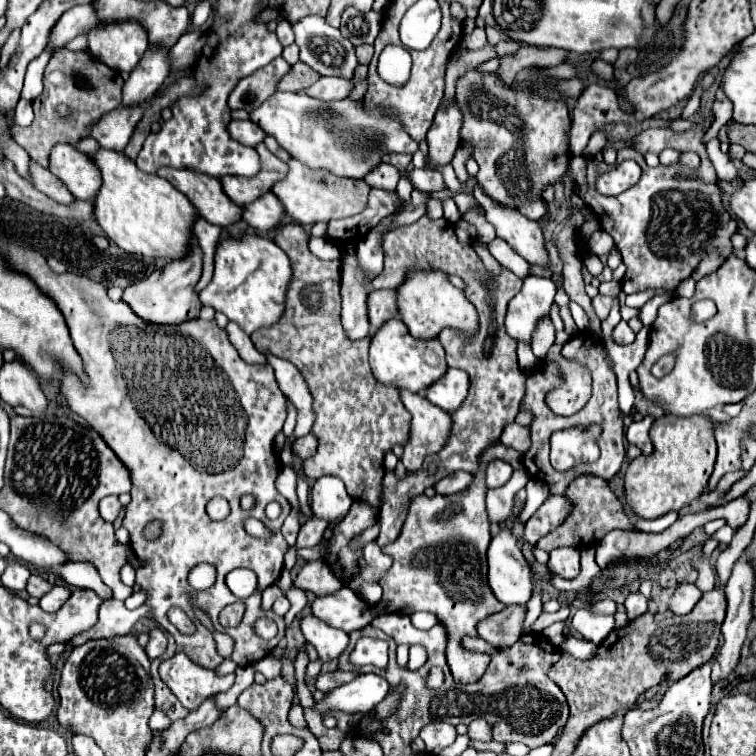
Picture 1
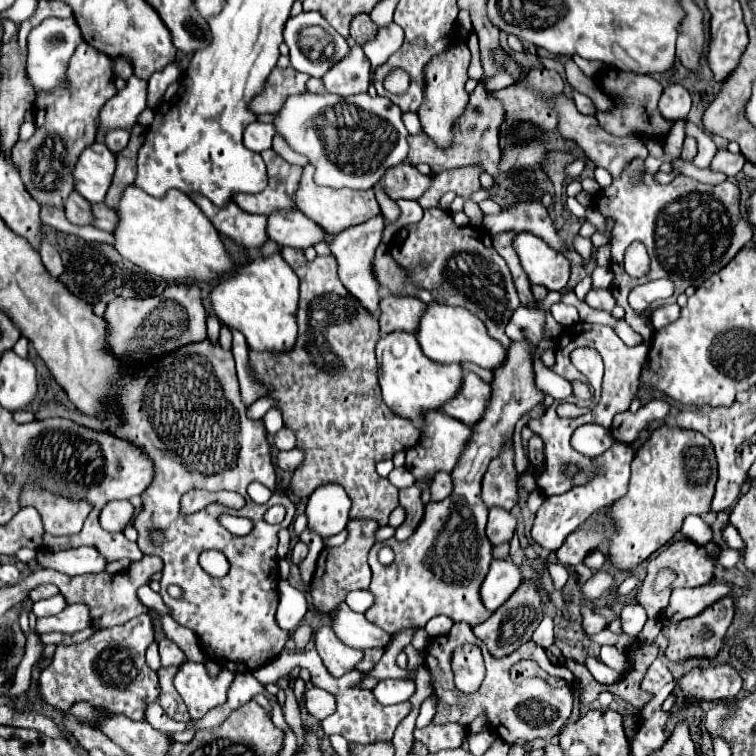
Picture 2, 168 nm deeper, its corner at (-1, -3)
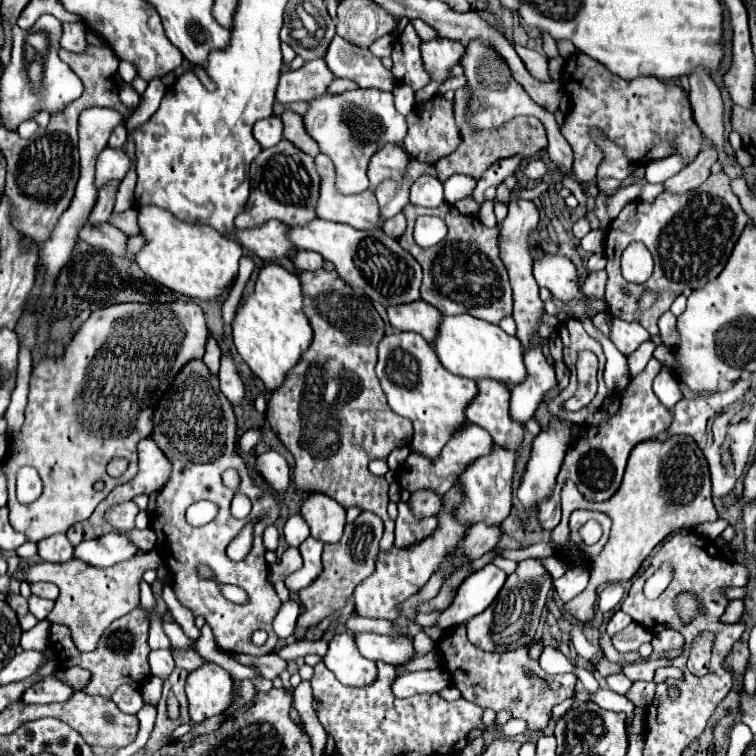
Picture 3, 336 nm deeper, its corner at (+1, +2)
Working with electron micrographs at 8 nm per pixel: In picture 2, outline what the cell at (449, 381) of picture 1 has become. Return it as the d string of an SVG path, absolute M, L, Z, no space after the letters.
M467 372L461 384L461 392L453 400L449 400L449 404L443 404L441 410L471 426L483 416L483 410L489 402L489 394L491 394L489 384L485 384L473 372Z

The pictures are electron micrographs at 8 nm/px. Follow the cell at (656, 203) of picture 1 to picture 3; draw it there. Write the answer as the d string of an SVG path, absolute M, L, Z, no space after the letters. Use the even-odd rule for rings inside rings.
M723 171L709 175L707 181L701 187L693 189L691 193L685 195L659 193L653 203L643 203L643 201L627 203L621 215L611 221L605 241L605 259L609 273L605 299L611 307L611 315L623 321L637 321L651 335L659 335L659 327L657 327L659 317L665 311L669 311L669 305L683 293L685 287L699 289L719 277L747 221L749 217L741 209L737 195L731 191L729 177ZM629 241L641 241L655 259L655 271L651 279L643 285L627 283L621 275L619 261ZM623 287L631 291L629 297L623 295L621 291ZM645 291L657 293L657 301L653 303L651 309L641 313L637 305Z

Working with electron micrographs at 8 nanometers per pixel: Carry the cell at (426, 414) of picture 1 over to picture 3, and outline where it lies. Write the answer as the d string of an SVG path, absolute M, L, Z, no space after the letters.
M467 425L453 435L453 439L443 447L443 451L437 459L429 459L429 457L423 457L423 455L411 451L407 461L397 471L397 483L401 485L401 489L407 489L409 493L415 493L421 489L431 489L439 497L443 497L457 483L457 479L465 471L465 467L471 465L475 459L489 455L493 451L493 447L495 447L495 443L485 429L479 429L479 425Z

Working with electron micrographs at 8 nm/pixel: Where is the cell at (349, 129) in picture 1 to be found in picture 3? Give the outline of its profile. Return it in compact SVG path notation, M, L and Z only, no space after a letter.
M355 89L355 91L341 93L341 95L323 95L309 103L311 103L311 109L303 117L303 121L305 121L307 133L319 143L321 153L329 155L331 161L335 163L337 189L347 195L363 193L367 189L365 173L367 173L367 163L369 163L371 155L385 143L401 144L407 134L406 118L401 113L397 113L397 109L393 105L393 93L379 91L379 89Z

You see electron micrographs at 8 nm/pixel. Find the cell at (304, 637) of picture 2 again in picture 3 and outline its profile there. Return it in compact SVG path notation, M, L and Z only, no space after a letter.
M363 511L353 523L345 525L345 533L341 541L333 545L325 545L323 549L323 573L303 591L299 591L299 601L303 605L303 611L297 621L297 627L309 629L316 626L325 617L335 615L341 611L349 597L353 595L353 589L375 571L375 559L379 553L379 539L383 535L383 521L375 517L369 511Z

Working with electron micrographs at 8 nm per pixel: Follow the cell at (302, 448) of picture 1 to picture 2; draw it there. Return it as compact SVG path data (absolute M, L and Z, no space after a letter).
M293 448L289 452L279 452L277 454L277 464L283 468L283 470L293 470L297 468L305 458L305 452L299 450L299 448Z

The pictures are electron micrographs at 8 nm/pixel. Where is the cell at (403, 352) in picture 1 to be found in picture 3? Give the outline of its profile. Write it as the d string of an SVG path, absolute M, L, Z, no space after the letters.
M395 331L385 335L379 343L379 363L375 373L387 395L389 407L413 423L415 435L409 445L411 451L433 459L441 453L447 441L469 423L465 407L469 407L479 393L477 383L467 377L451 375L439 359L435 359L435 349L419 333Z

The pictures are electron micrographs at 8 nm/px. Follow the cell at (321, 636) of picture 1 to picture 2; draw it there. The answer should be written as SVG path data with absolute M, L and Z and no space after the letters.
M321 626L319 630L315 630L313 638L315 638L315 650L319 652L325 668L335 678L353 670L355 664L363 658L361 650L341 644L341 640L337 640L337 636L333 634L333 630L329 626Z

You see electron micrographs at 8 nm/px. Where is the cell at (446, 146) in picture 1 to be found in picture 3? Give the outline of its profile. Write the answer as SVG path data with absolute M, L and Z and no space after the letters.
M435 37L421 43L421 55L425 61L425 69L431 73L431 83L421 91L417 91L419 105L431 99L437 93L439 85L449 79L449 69L459 63L463 53L465 53L463 43L445 37Z

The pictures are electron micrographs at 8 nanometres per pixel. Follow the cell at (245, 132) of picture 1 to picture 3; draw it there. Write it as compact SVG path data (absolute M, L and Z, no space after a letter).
M271 115L263 121L257 121L253 127L253 135L263 149L277 145L283 139L283 121L277 115Z

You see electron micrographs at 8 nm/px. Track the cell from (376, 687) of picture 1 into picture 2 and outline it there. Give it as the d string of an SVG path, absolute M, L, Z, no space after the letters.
M381 680L373 694L381 704L399 704L411 698L415 692L415 684L411 680Z

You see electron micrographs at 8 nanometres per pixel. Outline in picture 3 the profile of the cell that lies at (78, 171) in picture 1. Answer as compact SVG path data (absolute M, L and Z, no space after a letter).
M105 147L97 159L95 185L101 189L107 181L113 181L113 179L121 181L131 169L131 165L133 165L133 159L123 149Z

